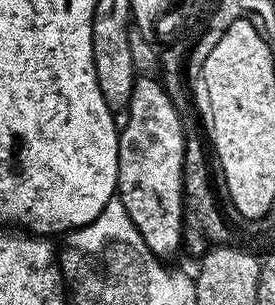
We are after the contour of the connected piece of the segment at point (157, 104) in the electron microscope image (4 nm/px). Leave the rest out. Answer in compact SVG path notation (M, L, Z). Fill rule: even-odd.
M143 74L138 77L133 86L133 94L129 98L125 115L127 121L122 121L121 131L119 134L119 173L117 174L117 199L125 206L125 210L129 214L129 218L133 218L133 226L137 226L137 230L141 234L141 238L145 242L145 246L149 246L149 250L154 256L160 258L168 258L175 251L180 251L183 243L183 150L185 147L185 135L183 136L183 120L179 117L179 112L175 109L176 101L172 96L166 93L162 83L154 75Z

